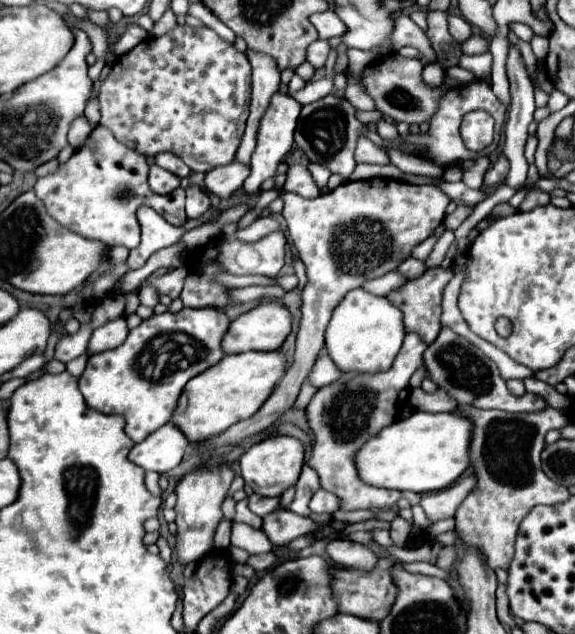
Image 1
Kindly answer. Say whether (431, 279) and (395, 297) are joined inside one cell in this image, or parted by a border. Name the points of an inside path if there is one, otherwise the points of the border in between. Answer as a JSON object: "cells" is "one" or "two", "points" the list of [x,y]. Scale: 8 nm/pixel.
{"cells":"one","points":[[413,290]]}

